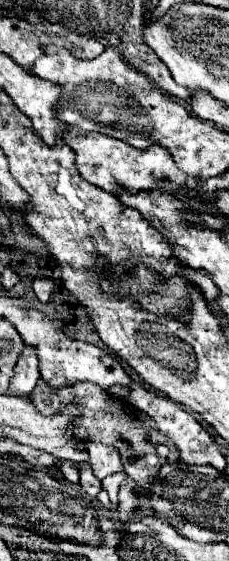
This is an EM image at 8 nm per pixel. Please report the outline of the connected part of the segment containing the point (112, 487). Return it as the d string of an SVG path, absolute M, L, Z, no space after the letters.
M124 471L107 476L104 480L101 481L102 488L107 491L110 501L111 508L116 509L118 507L118 493L120 483L127 478L127 475Z

